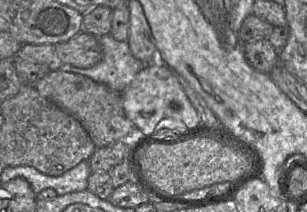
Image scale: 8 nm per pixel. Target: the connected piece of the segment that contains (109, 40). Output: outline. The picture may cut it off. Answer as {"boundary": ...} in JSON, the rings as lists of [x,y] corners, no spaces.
{"boundary":[[[110,34],[97,36],[102,48],[102,59],[90,68],[64,66],[70,72],[91,78],[110,89],[122,92],[144,64],[131,53],[127,41],[119,41]]]}

